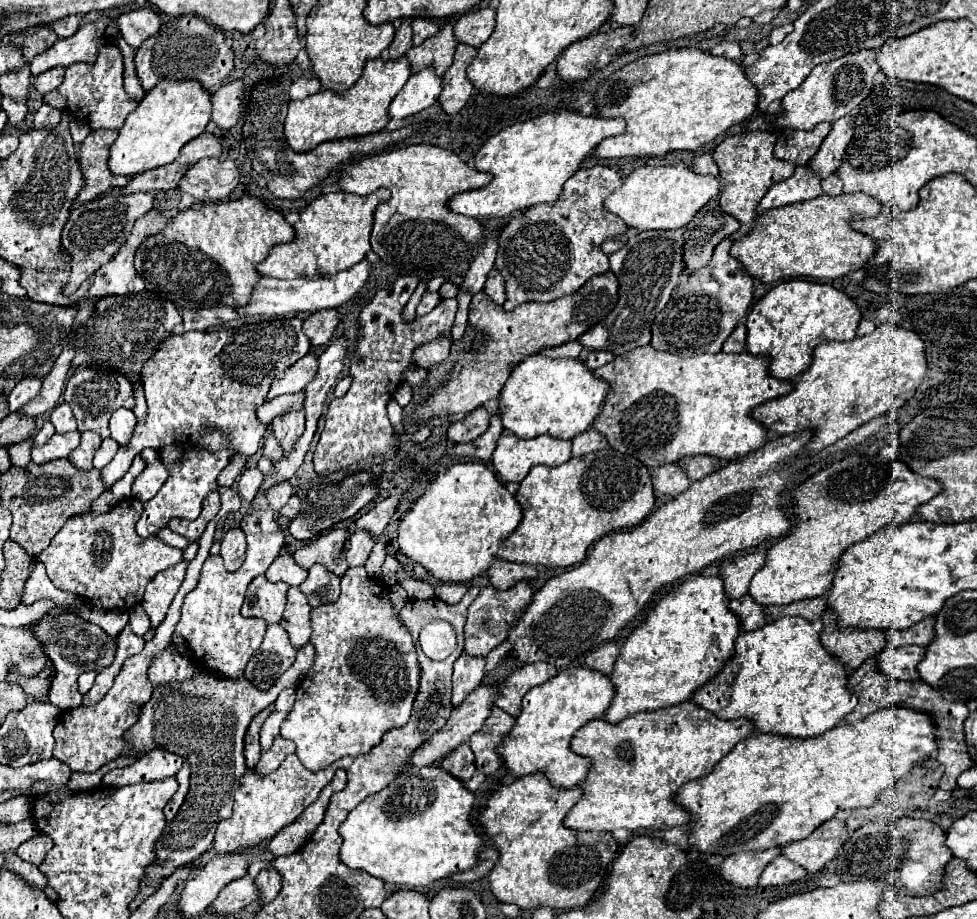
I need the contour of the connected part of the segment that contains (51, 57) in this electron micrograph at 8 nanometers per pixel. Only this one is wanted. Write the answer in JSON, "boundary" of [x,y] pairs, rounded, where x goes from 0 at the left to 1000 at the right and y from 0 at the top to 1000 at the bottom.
{"boundary":[[[102,17],[100,22],[82,28],[76,39],[57,44],[53,52],[49,52],[47,57],[43,57],[43,61],[37,61],[31,67],[31,76],[33,81],[41,81],[57,72],[72,72],[78,67],[96,70],[100,54],[106,48],[117,48],[119,41],[121,41],[119,20]]]}

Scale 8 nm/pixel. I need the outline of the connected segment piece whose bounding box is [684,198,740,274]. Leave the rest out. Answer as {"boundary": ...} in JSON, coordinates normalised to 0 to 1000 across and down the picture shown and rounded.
{"boundary":[[[729,215],[702,246],[700,298],[710,298],[721,292],[727,285],[733,266],[751,255],[755,248],[757,244],[737,226],[735,215]]]}

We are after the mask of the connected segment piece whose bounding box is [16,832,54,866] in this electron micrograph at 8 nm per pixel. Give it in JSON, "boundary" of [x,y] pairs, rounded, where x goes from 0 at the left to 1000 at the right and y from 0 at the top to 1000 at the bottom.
{"boundary":[[[41,905],[32,914],[27,914],[25,918],[20,918],[20,921],[16,923],[16,929],[18,929],[25,938],[31,938],[31,940],[39,942],[41,938],[45,938],[47,929],[53,925],[54,919],[53,912]]]}

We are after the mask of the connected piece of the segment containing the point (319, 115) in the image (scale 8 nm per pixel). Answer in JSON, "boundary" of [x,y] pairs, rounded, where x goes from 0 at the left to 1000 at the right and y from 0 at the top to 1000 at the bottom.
{"boundary":[[[383,63],[375,67],[371,85],[354,100],[344,102],[340,98],[328,98],[313,109],[297,111],[291,131],[291,150],[295,159],[301,165],[317,165],[330,155],[389,144],[397,135],[397,113],[409,100],[411,91],[420,85],[420,81],[420,70],[416,63],[395,67]]]}

